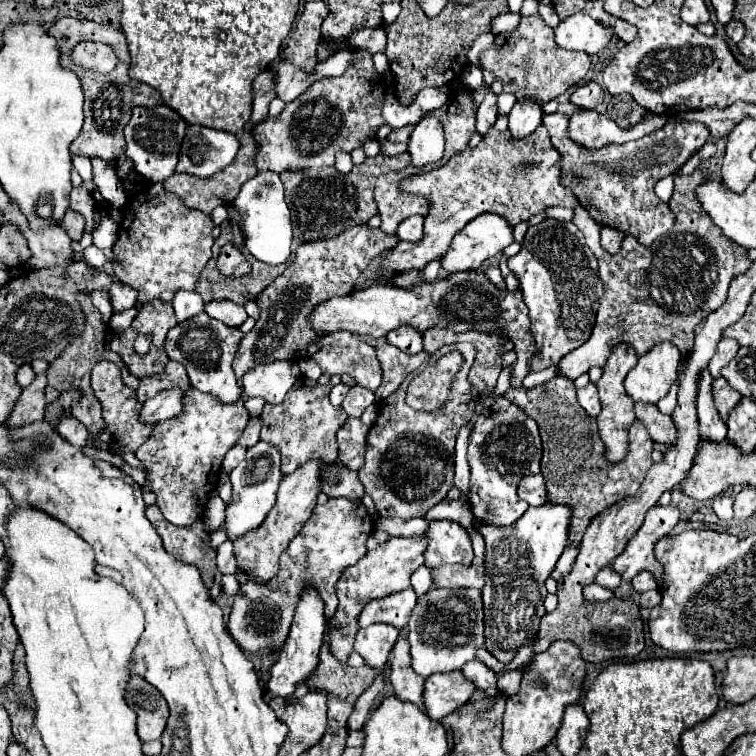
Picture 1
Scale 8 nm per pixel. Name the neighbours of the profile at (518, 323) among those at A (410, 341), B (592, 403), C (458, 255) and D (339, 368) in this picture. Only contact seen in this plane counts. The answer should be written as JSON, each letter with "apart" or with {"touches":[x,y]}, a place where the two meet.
{"A":{"touches":[404,325]},"B":"apart","C":{"touches":[466,270]},"D":{"touches":[345,330]}}

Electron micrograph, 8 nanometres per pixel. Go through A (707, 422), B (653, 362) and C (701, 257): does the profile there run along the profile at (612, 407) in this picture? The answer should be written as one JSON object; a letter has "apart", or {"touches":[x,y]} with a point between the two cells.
{"A":"apart","B":{"touches":[624,381]},"C":{"touches":[617,344]}}

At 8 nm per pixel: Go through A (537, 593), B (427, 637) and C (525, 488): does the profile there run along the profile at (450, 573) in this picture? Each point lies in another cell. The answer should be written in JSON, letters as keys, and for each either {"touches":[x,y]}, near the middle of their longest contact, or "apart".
{"A":{"touches":[485,577]},"B":{"touches":[456,587]},"C":"apart"}

